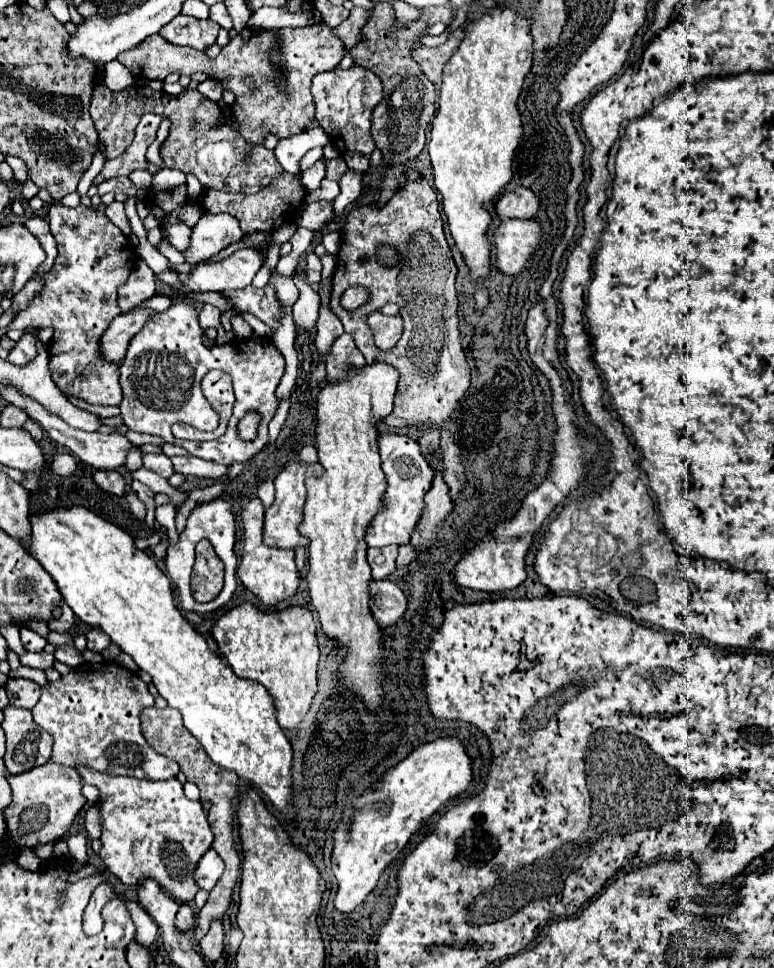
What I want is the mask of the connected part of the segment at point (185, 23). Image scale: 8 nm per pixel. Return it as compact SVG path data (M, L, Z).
M177 15L171 23L167 23L159 35L173 45L193 47L205 51L211 43L217 41L219 25L211 19L195 19L187 15Z

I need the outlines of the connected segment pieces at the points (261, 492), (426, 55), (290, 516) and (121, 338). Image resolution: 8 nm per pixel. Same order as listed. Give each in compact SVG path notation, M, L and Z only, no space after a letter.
M265 479L265 481L259 485L257 497L263 501L265 507L271 505L271 501L273 501L273 481L271 481L271 479Z
M461 25L457 31L453 31L449 35L449 39L439 45L439 47L413 47L413 59L417 61L417 65L421 67L421 71L427 75L427 79L435 85L441 83L441 73L443 73L443 67L445 63L449 61L451 53L457 51L461 39L463 39L463 27Z
M291 457L285 465L285 469L281 469L275 477L275 501L273 505L265 511L265 519L263 519L263 543L267 547L279 547L279 549L295 549L295 547L307 547L309 539L299 535L298 527L303 521L303 507L305 497L307 497L307 489L305 489L305 479L307 477L319 477L323 475L323 467L319 463L315 465L305 465L299 463L295 457Z
M135 309L125 315L117 315L111 321L103 339L99 339L101 341L99 347L101 347L107 363L119 363L125 357L129 341L133 339L133 335L137 335L141 331L141 327L145 325L145 321L151 315L153 315L151 309Z

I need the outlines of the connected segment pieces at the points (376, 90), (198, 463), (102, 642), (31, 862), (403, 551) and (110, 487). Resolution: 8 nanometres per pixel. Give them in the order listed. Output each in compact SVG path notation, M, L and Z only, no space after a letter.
M353 65L351 69L335 67L327 73L315 75L311 91L317 105L315 119L327 131L331 145L341 153L347 167L367 173L369 157L375 149L375 143L371 137L371 113L375 105L383 99L383 85L379 77L373 71L359 65Z
M171 457L171 461L175 471L183 473L185 477L215 481L227 477L227 467L212 461L203 461L197 457Z
M95 627L95 629L89 629L89 631L85 633L85 637L87 637L87 649L97 651L97 653L101 653L103 649L107 649L109 643L111 643L111 639L107 639L107 633L99 631L97 627Z
M23 849L23 851L19 853L19 857L17 857L17 863L23 865L25 869L35 871L35 867L37 867L37 863L41 863L41 859L39 859L31 849Z
M411 543L405 545L405 547L399 547L397 565L407 565L407 563L411 563L415 557L417 557L417 553L415 553L415 547L411 547Z
M95 471L93 481L99 485L99 489L103 489L109 495L117 495L121 497L125 493L125 479L119 471Z

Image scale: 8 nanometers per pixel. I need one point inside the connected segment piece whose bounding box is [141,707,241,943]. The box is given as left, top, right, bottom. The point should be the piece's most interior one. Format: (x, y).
(163, 728)

